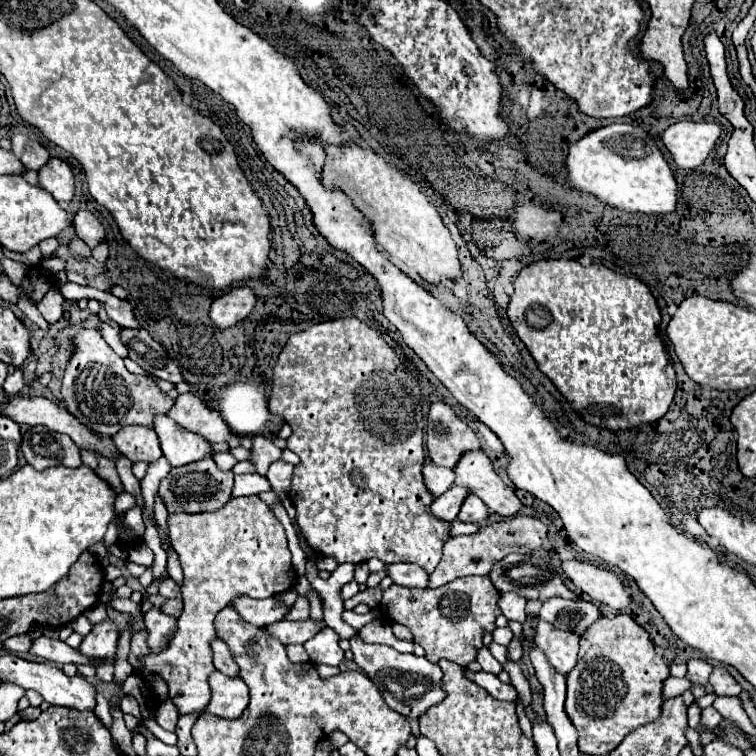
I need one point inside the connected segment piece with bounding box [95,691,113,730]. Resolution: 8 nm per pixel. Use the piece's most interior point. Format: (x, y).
(102, 710)

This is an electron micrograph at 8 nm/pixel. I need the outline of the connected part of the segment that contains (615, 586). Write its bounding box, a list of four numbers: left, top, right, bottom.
[560,560,630,610]

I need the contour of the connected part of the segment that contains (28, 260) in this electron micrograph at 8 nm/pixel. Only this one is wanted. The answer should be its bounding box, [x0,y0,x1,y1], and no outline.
[4,246,42,266]

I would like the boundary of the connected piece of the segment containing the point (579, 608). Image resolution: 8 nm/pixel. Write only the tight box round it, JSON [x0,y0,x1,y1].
[538,598,602,636]

